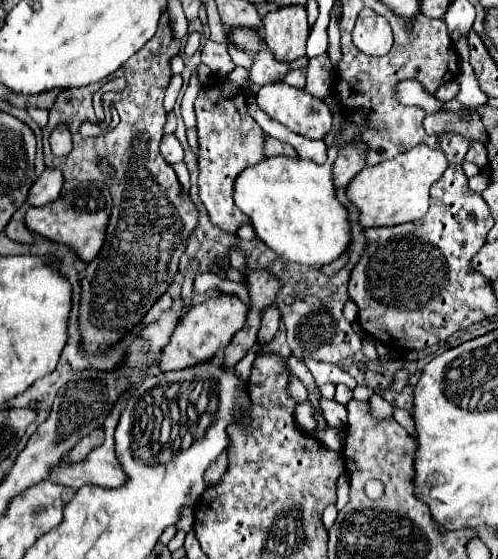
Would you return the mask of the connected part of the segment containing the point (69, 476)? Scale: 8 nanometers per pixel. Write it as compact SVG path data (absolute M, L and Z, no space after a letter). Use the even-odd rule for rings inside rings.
M125 391L109 417L105 419L105 441L99 449L91 451L91 457L83 461L83 465L67 465L67 459L63 459L55 469L51 469L51 475L57 477L59 485L81 489L83 485L97 485L105 489L121 487L127 481L125 471L121 469L117 457L115 457L115 427L123 409L123 403L131 397L131 391Z

